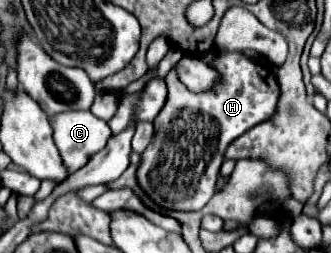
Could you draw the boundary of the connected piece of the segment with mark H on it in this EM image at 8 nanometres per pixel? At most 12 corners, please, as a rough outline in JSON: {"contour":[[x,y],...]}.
{"contour":[[221,53],[225,79],[169,97],[137,181],[163,209],[215,195],[227,145],[275,115],[273,71]]}

